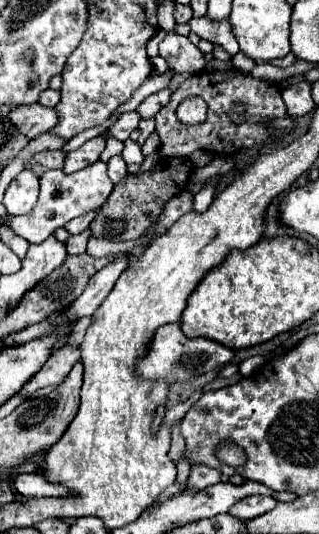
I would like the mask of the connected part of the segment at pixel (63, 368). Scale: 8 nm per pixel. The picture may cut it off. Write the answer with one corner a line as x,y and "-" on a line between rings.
65,343
63,347
55,349
51,353
51,357
47,359
47,363
41,367
41,371
21,389
21,393
25,393
27,397
37,391
39,387
47,387
47,385
59,385
69,371
73,369
73,365
81,359
81,347
79,345
69,345

